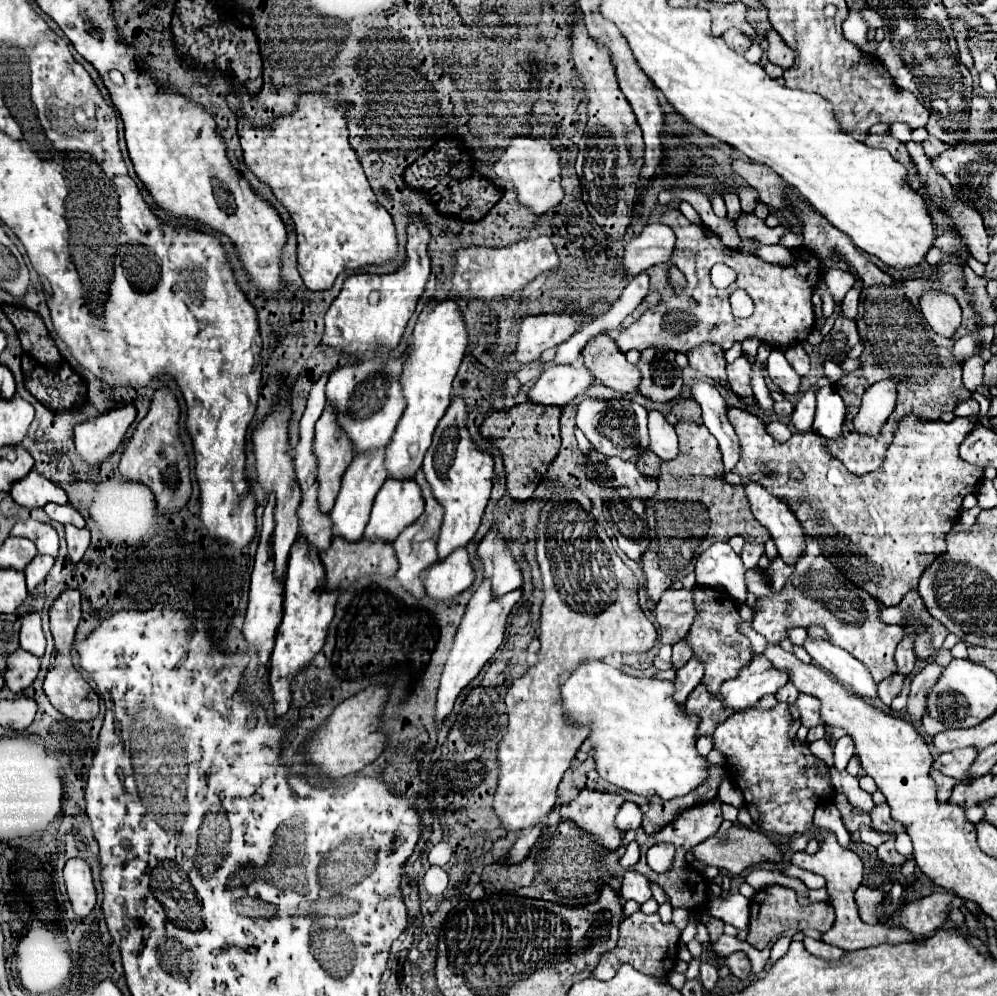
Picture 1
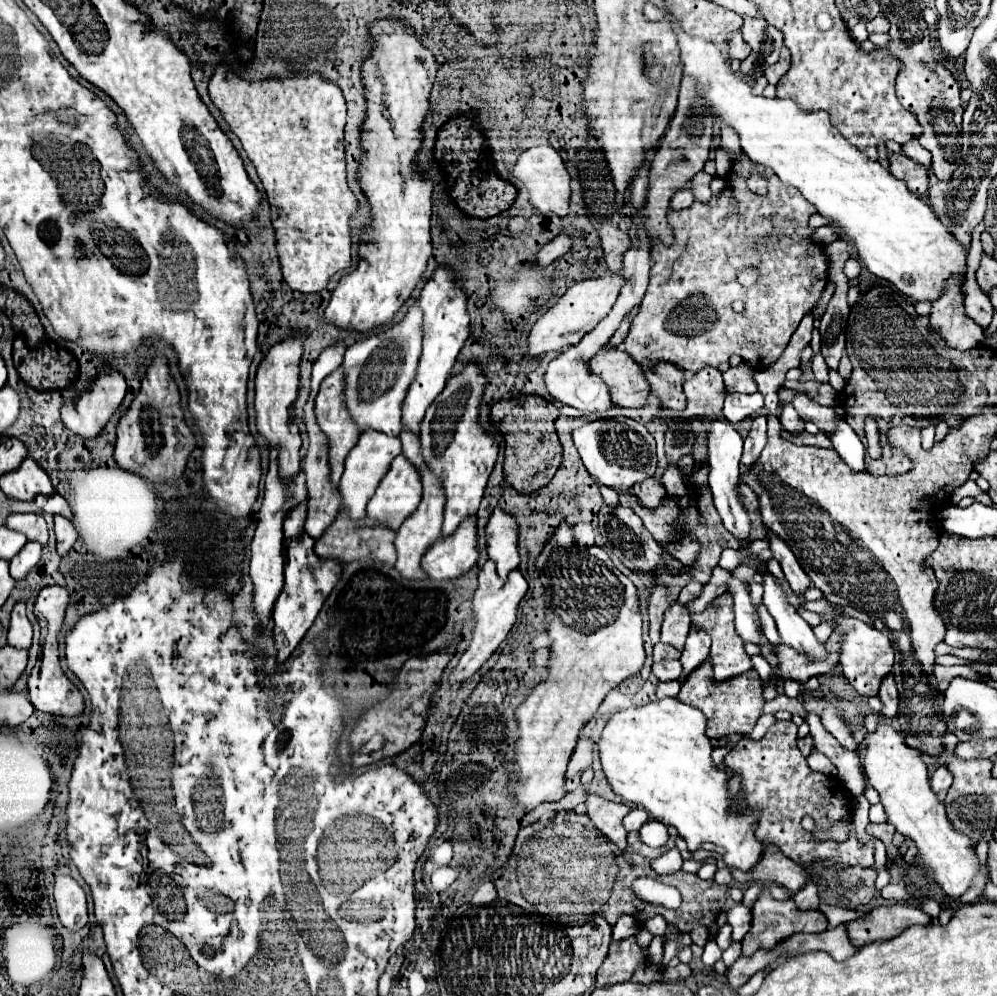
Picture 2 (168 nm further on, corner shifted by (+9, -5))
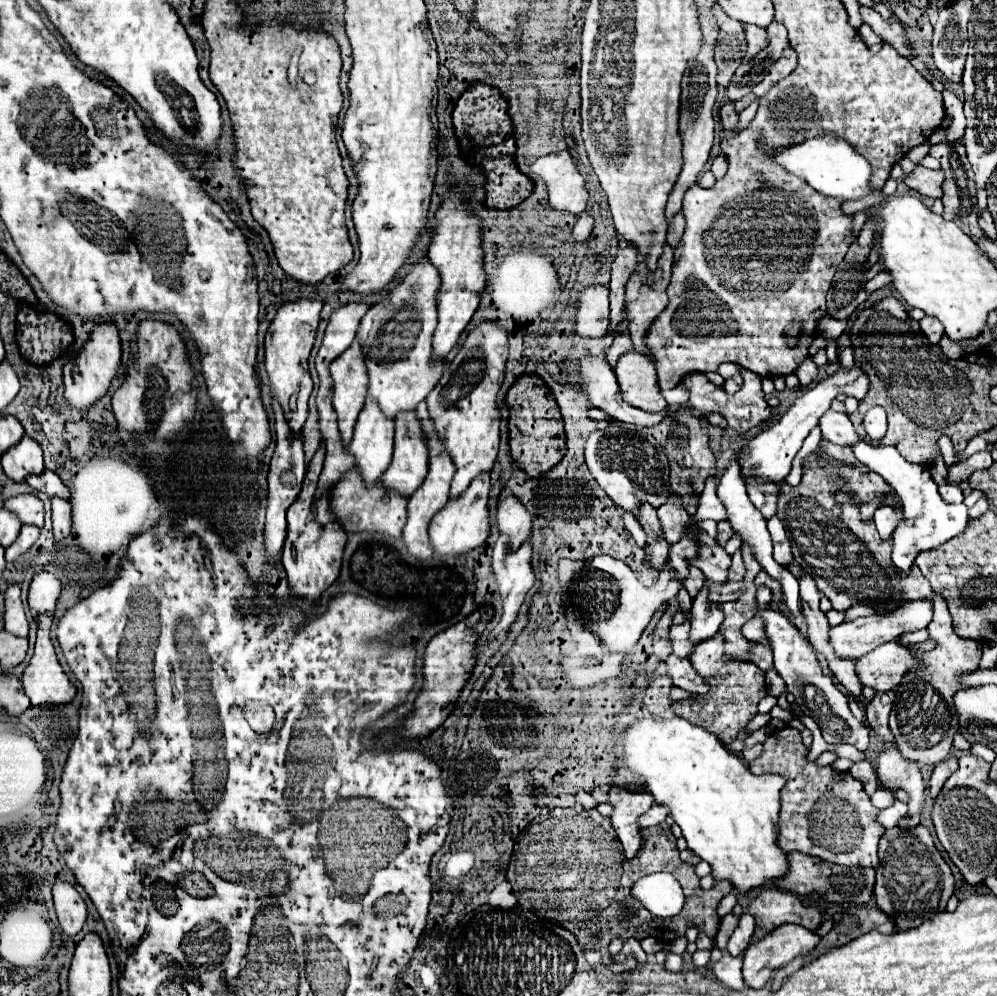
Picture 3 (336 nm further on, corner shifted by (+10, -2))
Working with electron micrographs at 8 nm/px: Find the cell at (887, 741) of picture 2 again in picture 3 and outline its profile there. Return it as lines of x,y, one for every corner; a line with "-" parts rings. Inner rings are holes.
894,742
884,744
876,758
876,774
884,788
892,794
900,790
908,794
908,816
922,814
926,804
926,782
916,762
902,758

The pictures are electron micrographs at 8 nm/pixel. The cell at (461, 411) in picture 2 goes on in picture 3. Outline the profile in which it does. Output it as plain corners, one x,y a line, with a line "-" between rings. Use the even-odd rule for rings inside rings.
482,322
468,334
456,358
452,362
446,362
442,378
426,396
428,412
434,422
438,440
442,442
444,450
456,466
456,474
450,488
450,500
456,500
462,492
466,492
466,488
476,476
488,474
496,460
500,440
500,412
496,406
496,394
504,380
506,358
506,332
494,326
492,322

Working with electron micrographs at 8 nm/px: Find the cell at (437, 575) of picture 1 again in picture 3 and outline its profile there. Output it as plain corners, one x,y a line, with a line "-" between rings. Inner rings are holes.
484,474
484,478
476,478
472,486
468,486
468,494
464,498
458,498
456,502
448,502
436,518
430,522
430,544
434,550
434,556
464,556
472,552
474,548
480,548
490,532
490,520
488,520
488,490
490,490
490,474

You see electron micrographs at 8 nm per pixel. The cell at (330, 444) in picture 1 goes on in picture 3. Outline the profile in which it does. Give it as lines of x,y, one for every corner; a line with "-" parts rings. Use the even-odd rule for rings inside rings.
356,340
344,354
340,354
330,364
330,376
334,392
332,406
338,416
342,446
348,446
358,414
364,408
364,394
368,388
368,376
364,374
364,358
360,358
360,346
356,346

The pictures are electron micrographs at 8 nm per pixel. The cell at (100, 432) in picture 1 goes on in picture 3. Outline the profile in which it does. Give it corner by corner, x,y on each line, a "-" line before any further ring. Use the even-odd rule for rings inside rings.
112,324
96,326
90,334
90,340
76,356
76,360
64,366
64,386
66,386
64,398
70,404
70,408
80,412
90,410
110,390
110,384
116,378
120,362
122,362
122,354
120,354
120,338
116,326

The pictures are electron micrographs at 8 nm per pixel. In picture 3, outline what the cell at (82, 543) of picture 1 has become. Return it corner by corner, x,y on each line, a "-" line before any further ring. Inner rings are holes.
52,498
52,528
54,528
54,540
60,542
70,534
72,526
72,514
70,514
70,502
62,498

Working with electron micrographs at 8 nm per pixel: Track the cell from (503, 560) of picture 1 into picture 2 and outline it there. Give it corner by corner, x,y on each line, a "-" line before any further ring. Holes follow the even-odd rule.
495,507
491,519
485,527
489,559
497,563
497,573
501,579
519,565
519,545
517,545
517,521
507,511

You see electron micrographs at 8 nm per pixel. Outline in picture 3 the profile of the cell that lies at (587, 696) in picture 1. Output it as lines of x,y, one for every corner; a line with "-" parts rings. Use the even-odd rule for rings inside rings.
684,716
632,720
620,738
624,750
624,768
640,778
642,788
652,794
656,804
668,808
668,816
680,826
688,848
712,866
712,876
716,880
730,880
736,890
748,892
786,874
786,854
776,846
780,790
786,782
782,776
754,776
742,758
720,744
716,734
692,724

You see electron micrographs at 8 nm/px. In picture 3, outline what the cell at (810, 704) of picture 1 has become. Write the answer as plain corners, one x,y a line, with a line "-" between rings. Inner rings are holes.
860,760
860,762
852,762
848,774
852,774
856,780
860,780
864,784
864,790
868,794
872,794
880,782
876,782
876,772
872,770
872,764
868,760

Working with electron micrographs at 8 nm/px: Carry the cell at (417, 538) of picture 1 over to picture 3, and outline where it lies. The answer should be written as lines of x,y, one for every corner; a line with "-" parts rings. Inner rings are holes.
420,402
414,410
418,422
420,422
420,428
422,428
422,434
426,438
426,444
428,444
428,456
430,456
430,462
428,462
428,476
426,480
422,482
422,486
412,494
412,498
408,498
408,522
404,526
404,534
402,534
402,540
408,548
408,554
416,560
426,560
432,556
432,546
428,542
428,524
430,520
434,518
436,512
440,512
446,502
448,502
448,490
450,490
450,482
452,482
452,476
456,472
456,468
452,466
452,462
448,462
448,456
444,454
444,450
440,450
440,442
436,442
436,432
432,430
432,420
428,418
428,410
424,406
424,402

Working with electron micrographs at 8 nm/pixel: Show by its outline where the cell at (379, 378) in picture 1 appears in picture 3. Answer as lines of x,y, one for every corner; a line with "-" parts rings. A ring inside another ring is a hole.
422,258
398,288
366,312
358,326
356,340
362,346
368,368
366,398
374,400
386,418
394,420
402,412
412,412
440,380
444,364
428,366
432,358
432,332
436,328
436,286
436,268
428,258

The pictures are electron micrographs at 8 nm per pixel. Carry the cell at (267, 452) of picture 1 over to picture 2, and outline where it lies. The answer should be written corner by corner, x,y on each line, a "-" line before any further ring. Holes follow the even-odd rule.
289,335
275,343
269,353
263,357
257,369
255,379
255,411
257,411
257,427
261,435
271,443
271,447
279,445
279,475
293,477
301,469
301,433
293,421
293,403
299,391
299,363
303,357
303,335

